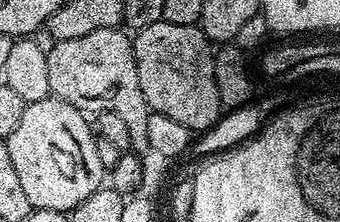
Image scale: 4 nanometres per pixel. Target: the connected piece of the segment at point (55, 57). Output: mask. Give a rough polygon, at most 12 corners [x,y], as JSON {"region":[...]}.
{"region":[[116,27],[56,40],[54,96],[127,121],[149,151],[133,39]]}

